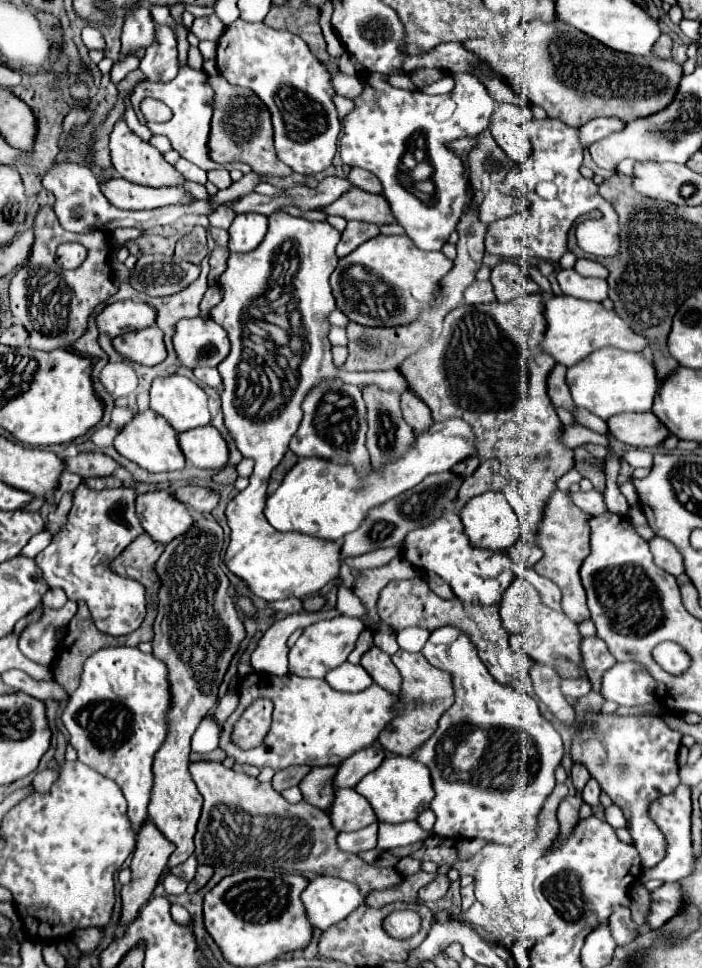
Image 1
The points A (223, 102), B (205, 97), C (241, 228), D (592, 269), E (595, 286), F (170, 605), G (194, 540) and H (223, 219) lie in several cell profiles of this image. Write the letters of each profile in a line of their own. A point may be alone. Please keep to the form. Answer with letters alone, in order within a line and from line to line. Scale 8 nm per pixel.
A
B
C
D
E
F G
H

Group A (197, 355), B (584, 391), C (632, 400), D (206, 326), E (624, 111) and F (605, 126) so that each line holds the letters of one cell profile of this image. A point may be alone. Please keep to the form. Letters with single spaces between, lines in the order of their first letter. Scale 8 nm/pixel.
A D
B C
E
F

